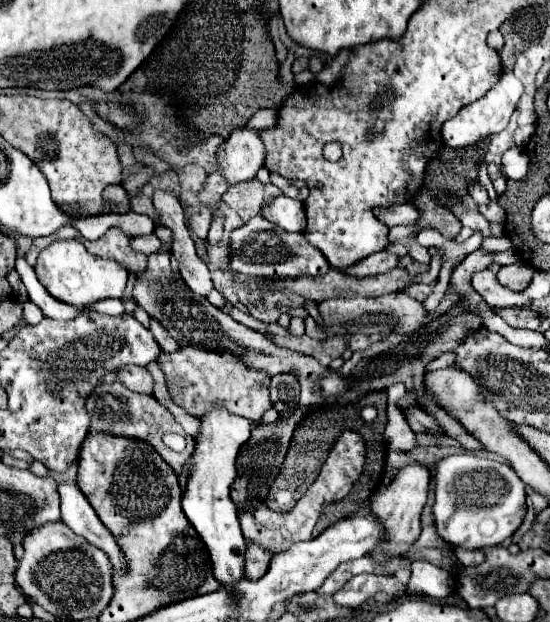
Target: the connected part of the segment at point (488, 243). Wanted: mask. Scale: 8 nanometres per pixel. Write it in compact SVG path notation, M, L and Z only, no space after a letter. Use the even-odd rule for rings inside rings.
M488 237L488 239L484 239L482 247L486 247L488 251L498 253L498 251L508 251L512 247L512 243L506 237Z

